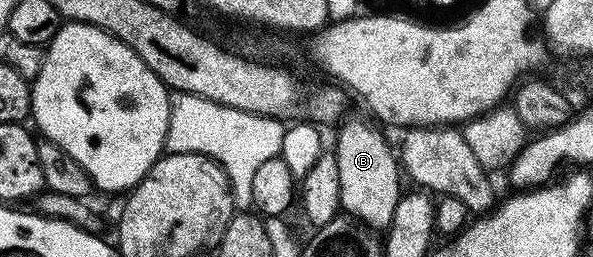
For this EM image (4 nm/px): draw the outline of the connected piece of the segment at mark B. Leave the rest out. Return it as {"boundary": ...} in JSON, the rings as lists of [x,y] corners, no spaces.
{"boundary":[[[349,116],[339,126],[341,131],[337,134],[335,147],[339,164],[339,200],[341,210],[348,217],[356,218],[374,232],[381,232],[388,228],[395,216],[395,208],[403,193],[403,171],[394,147],[392,150],[385,139],[386,131],[365,118]]]}

